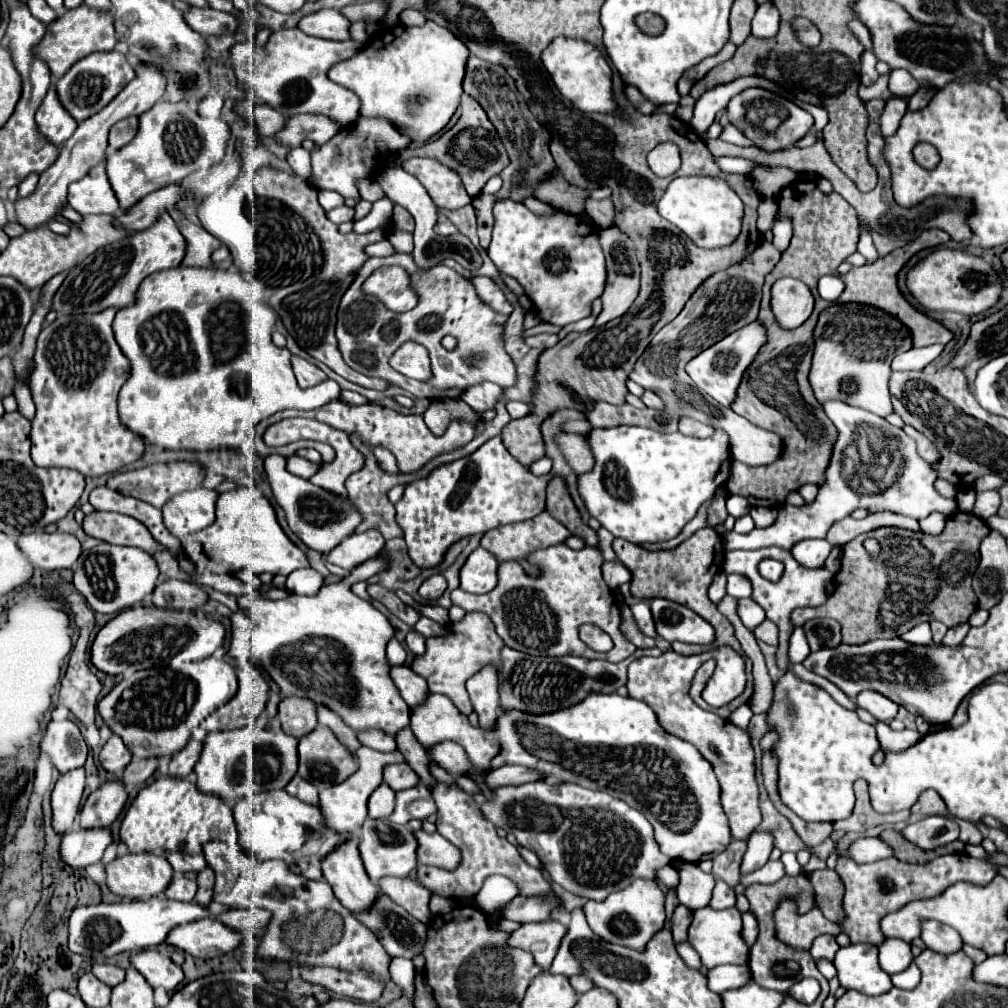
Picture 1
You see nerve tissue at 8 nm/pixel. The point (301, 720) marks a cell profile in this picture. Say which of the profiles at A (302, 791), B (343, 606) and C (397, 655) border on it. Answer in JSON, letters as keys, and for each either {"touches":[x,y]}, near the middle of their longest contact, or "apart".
{"A":"apart","B":{"touches":[302,696]},"C":"apart"}

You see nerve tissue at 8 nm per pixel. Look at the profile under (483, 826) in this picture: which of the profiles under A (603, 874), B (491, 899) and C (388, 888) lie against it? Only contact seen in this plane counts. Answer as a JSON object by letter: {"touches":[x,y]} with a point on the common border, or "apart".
{"A":{"touches":[487,819]},"B":{"touches":[498,874]},"C":{"touches":[424,885]}}

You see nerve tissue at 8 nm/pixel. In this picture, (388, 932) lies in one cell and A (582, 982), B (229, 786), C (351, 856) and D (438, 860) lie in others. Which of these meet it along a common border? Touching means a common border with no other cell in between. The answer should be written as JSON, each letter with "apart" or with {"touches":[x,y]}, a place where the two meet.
{"A":"apart","B":"apart","C":{"touches":[369,906]},"D":"apart"}

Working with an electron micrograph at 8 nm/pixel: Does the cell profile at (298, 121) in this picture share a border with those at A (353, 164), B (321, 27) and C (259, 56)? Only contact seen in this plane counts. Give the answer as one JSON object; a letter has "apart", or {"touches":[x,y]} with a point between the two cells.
{"A":{"touches":[330,138]},"B":"apart","C":{"touches":[318,113]}}

